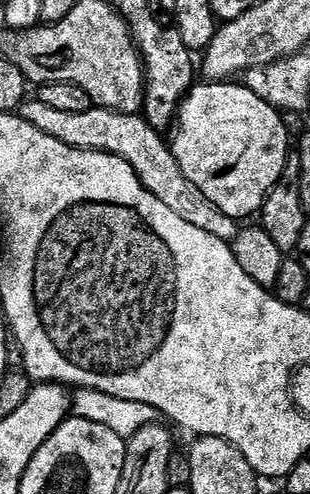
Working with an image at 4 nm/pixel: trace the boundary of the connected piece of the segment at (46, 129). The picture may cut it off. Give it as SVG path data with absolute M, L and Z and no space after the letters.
M35 98L25 99L20 105L18 114L30 126L42 130L50 138L62 142L71 148L86 150L87 152L109 152L111 156L122 158L138 174L140 185L158 202L170 206L178 218L190 222L190 226L198 226L198 230L206 230L206 234L214 234L214 238L222 238L226 241L236 239L238 221L222 214L194 182L182 174L178 162L174 158L169 141L161 133L144 121L143 115L131 116L125 112L115 112L109 108L93 106L90 110L82 110L82 114L69 114L67 110L53 110L51 106L45 106L41 100Z

